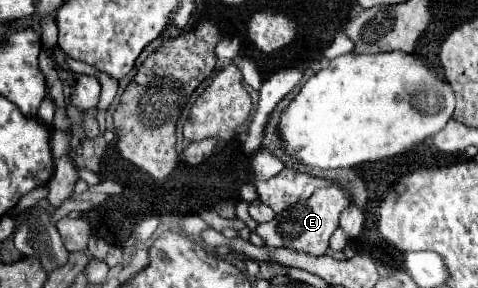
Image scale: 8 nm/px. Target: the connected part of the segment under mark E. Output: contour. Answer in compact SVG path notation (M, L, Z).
M329 186L329 188L319 188L315 194L307 200L301 200L281 214L277 214L271 222L259 224L257 234L263 238L267 248L289 248L295 252L305 252L311 256L325 256L329 250L329 238L339 226L339 214L343 208L351 204L349 192L339 188L339 186Z

